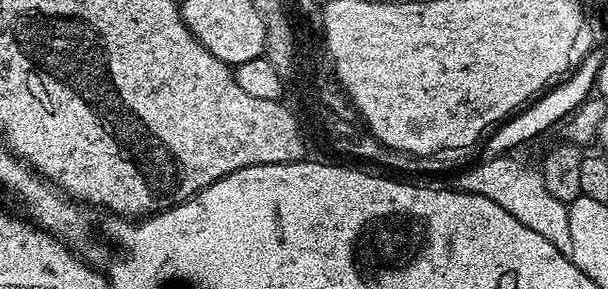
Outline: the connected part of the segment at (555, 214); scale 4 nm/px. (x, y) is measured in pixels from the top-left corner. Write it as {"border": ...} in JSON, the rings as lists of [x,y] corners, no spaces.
{"border":[[[499,157],[492,160],[483,160],[467,169],[461,170],[455,176],[455,190],[465,191],[469,197],[490,197],[494,205],[502,205],[510,217],[522,221],[526,229],[534,229],[541,237],[546,237],[554,249],[562,254],[570,256],[570,217],[568,216],[568,204],[558,201],[546,189],[546,181],[540,176],[539,170],[522,167],[515,163],[512,157]]]}

